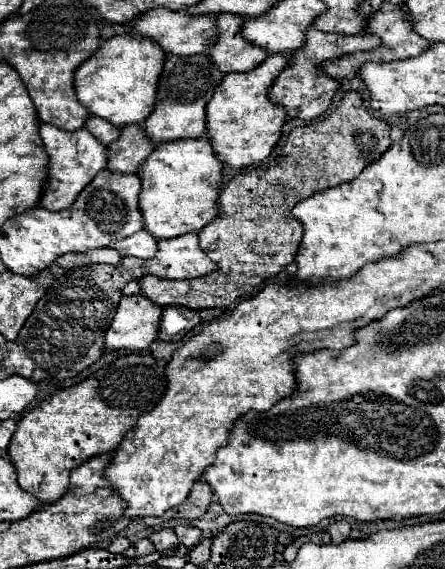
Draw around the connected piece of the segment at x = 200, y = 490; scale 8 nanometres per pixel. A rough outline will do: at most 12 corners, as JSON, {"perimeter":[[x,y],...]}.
{"perimeter":[[204,479],[194,483],[184,503],[143,521],[154,527],[168,519],[200,519],[214,491]]}

